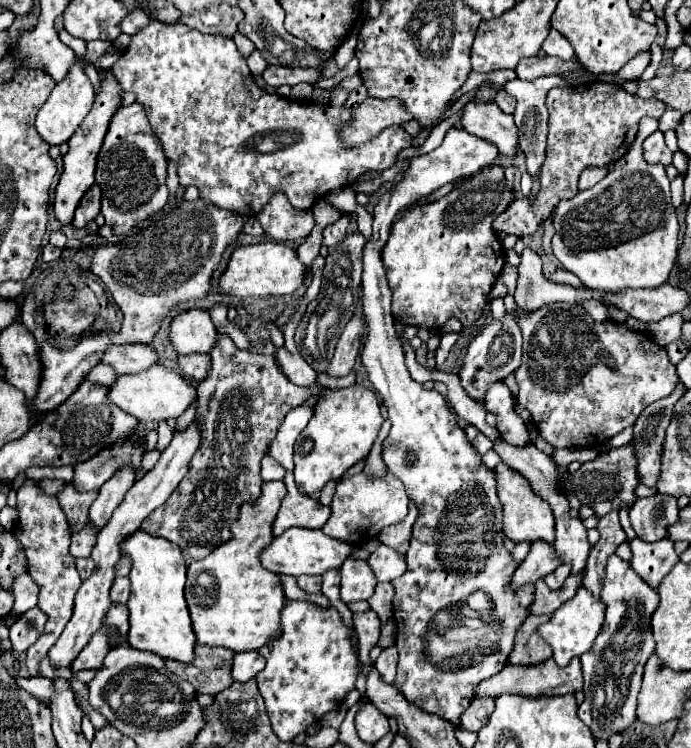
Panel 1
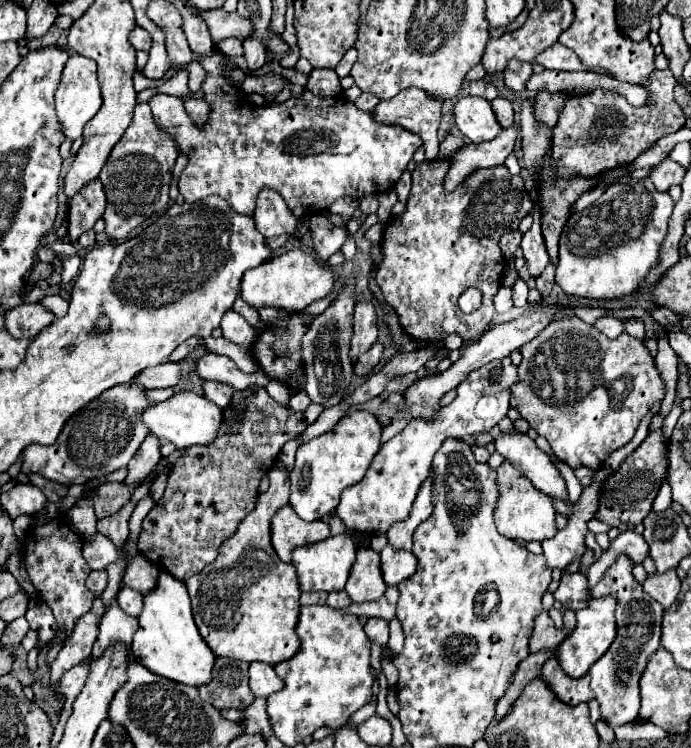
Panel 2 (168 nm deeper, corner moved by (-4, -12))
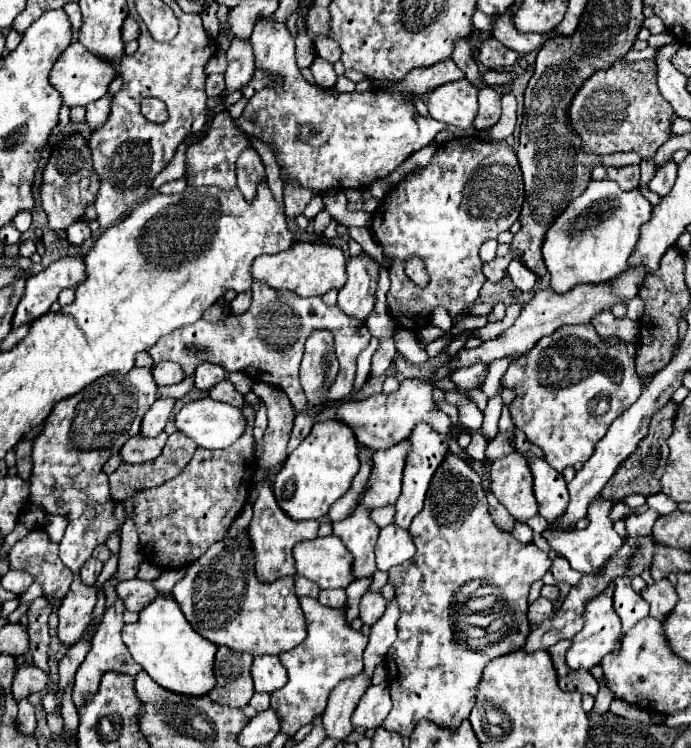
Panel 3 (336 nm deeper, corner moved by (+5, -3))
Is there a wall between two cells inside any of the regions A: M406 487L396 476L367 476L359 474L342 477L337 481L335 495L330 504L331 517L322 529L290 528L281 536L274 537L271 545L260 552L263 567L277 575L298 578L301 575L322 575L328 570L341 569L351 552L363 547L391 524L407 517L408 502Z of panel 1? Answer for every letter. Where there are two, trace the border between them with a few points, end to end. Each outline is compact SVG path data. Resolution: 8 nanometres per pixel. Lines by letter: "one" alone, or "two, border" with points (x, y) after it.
A: two, border (322, 528), (331, 538), (341, 539), (344, 542), (358, 546)

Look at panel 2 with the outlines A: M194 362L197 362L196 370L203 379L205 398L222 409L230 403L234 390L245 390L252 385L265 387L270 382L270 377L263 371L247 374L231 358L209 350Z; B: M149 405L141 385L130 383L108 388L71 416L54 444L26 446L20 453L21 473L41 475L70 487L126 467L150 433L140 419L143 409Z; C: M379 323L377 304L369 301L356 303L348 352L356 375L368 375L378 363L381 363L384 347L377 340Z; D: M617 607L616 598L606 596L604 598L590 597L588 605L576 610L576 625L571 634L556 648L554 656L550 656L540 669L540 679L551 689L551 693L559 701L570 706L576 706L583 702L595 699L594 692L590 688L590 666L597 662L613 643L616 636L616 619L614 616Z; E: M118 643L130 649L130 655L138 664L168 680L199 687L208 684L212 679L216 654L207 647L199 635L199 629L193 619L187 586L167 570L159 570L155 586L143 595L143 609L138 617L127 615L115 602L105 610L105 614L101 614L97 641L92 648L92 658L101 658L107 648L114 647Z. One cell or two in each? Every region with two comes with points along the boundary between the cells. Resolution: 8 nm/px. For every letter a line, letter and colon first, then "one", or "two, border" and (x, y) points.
A: two, border (203, 380), (215, 379), (222, 381), (234, 389)
B: one
C: two, border (377, 341), (364, 353), (353, 363)
D: two, border (554, 656), (562, 670), (572, 678), (579, 677), (585, 672), (587, 673)
E: two, border (138, 617), (138, 627), (132, 635), (130, 648)

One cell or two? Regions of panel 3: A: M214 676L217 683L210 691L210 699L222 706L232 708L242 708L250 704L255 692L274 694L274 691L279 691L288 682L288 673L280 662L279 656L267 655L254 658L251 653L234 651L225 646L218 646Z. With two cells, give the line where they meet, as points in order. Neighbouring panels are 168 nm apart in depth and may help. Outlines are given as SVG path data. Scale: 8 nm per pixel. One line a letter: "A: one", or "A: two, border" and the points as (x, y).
A: two, border (255, 658), (250, 668), (255, 691)

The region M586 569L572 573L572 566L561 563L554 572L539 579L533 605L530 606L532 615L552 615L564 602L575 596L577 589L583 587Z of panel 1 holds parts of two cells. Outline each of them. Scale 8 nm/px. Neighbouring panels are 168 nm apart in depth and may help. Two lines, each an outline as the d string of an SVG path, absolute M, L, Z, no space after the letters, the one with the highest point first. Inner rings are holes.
M561 563L554 572L550 572L546 576L546 584L551 590L558 590L562 588L563 583L567 577L572 574L572 566L568 563Z
M581 569L576 574L570 574L563 583L562 588L551 590L546 584L546 577L539 579L536 587L536 595L533 605L530 606L532 615L552 615L564 602L575 596L577 589L583 587L586 569Z

